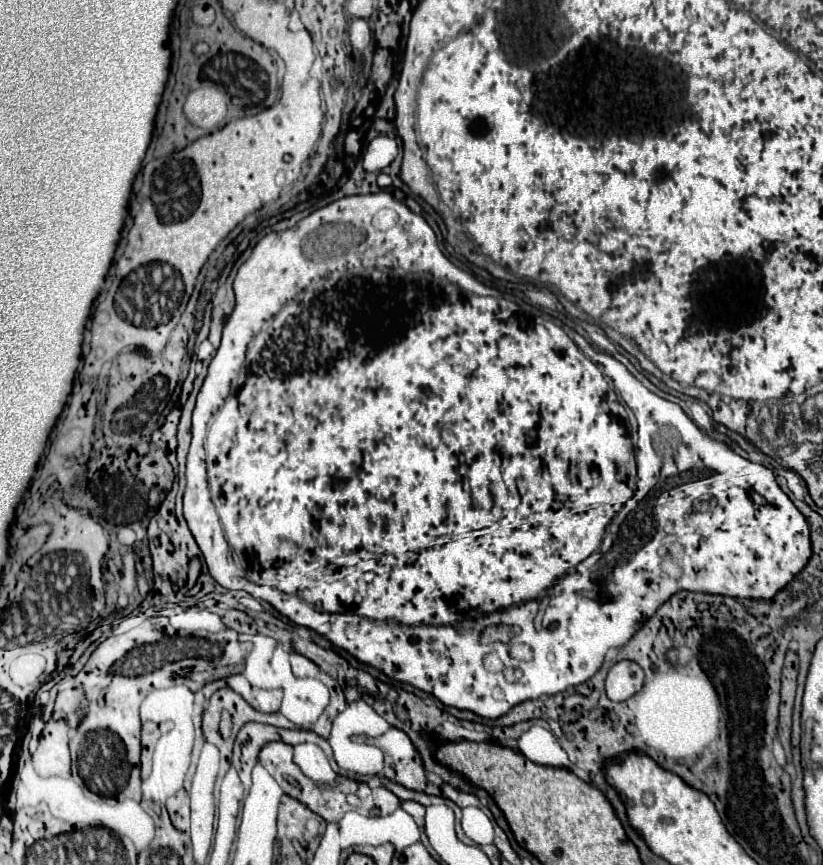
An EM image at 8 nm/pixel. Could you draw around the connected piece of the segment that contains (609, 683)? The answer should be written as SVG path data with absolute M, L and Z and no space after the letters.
M618 661L606 677L606 695L612 701L626 701L642 689L644 671L632 661Z

